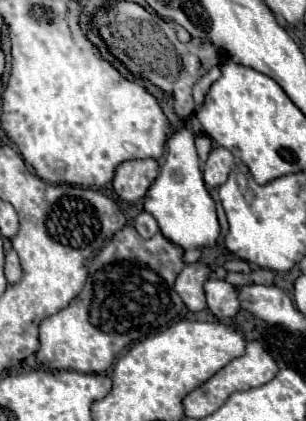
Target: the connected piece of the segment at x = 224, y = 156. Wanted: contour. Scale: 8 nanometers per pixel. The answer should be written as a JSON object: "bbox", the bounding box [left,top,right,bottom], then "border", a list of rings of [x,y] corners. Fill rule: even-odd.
{"bbox":[204,147,236,187],"border":[[[224,147],[212,149],[208,161],[204,163],[204,181],[206,181],[206,185],[220,187],[228,179],[228,173],[234,167],[234,163],[236,163],[236,159],[228,149],[224,149]]]}

